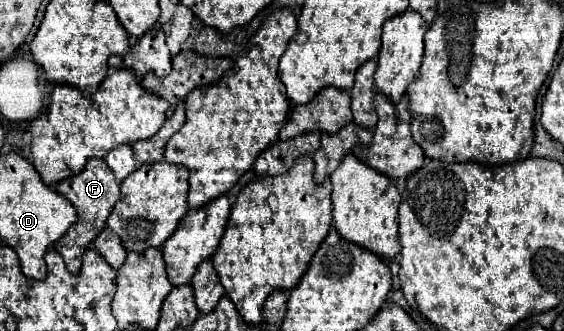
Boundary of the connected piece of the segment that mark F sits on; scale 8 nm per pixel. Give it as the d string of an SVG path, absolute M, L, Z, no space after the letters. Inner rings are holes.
M88 159L86 167L78 175L72 175L72 177L60 181L56 185L56 191L60 195L64 195L76 207L78 221L64 233L62 239L56 241L54 249L62 255L68 271L70 273L78 273L84 251L92 245L92 241L96 239L96 235L100 233L100 229L106 227L106 219L108 219L114 203L120 197L120 187L118 187L118 181L116 181L114 173L112 173L112 169L108 169L108 165L106 165L104 159Z

